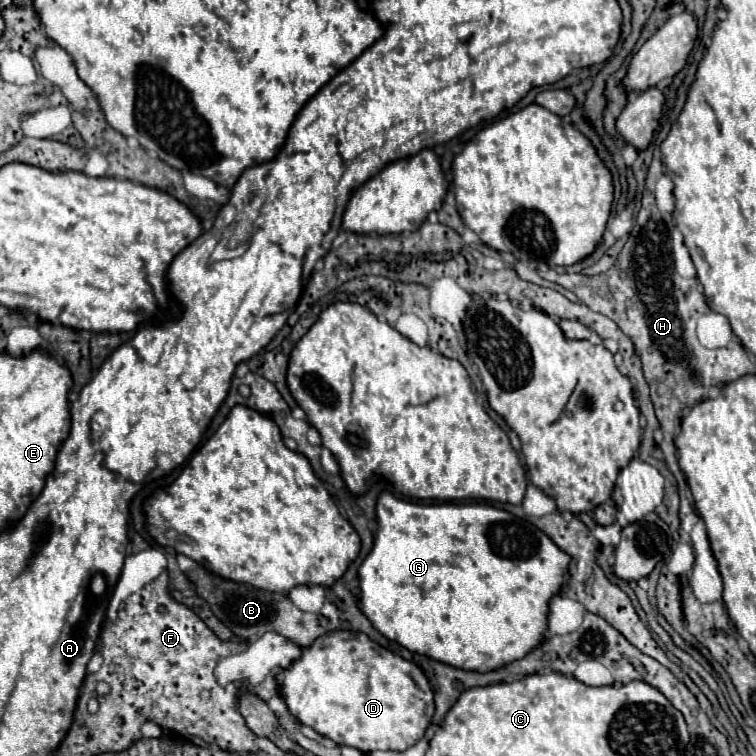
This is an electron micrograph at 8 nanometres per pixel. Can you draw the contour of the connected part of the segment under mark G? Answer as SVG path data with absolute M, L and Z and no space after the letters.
M382 491L376 501L376 535L370 553L362 561L358 569L358 587L360 587L360 611L372 621L372 625L388 639L400 643L412 653L420 653L426 657L432 657L436 661L448 663L452 667L468 669L468 671L492 671L502 665L508 665L516 659L522 659L528 655L534 647L540 645L548 625L548 601L552 595L556 595L564 583L564 573L568 569L570 557L560 551L548 535L544 535L540 529L536 529L530 521L520 519L504 509L494 509L490 505L458 505L458 503L412 503L394 497L390 491Z

